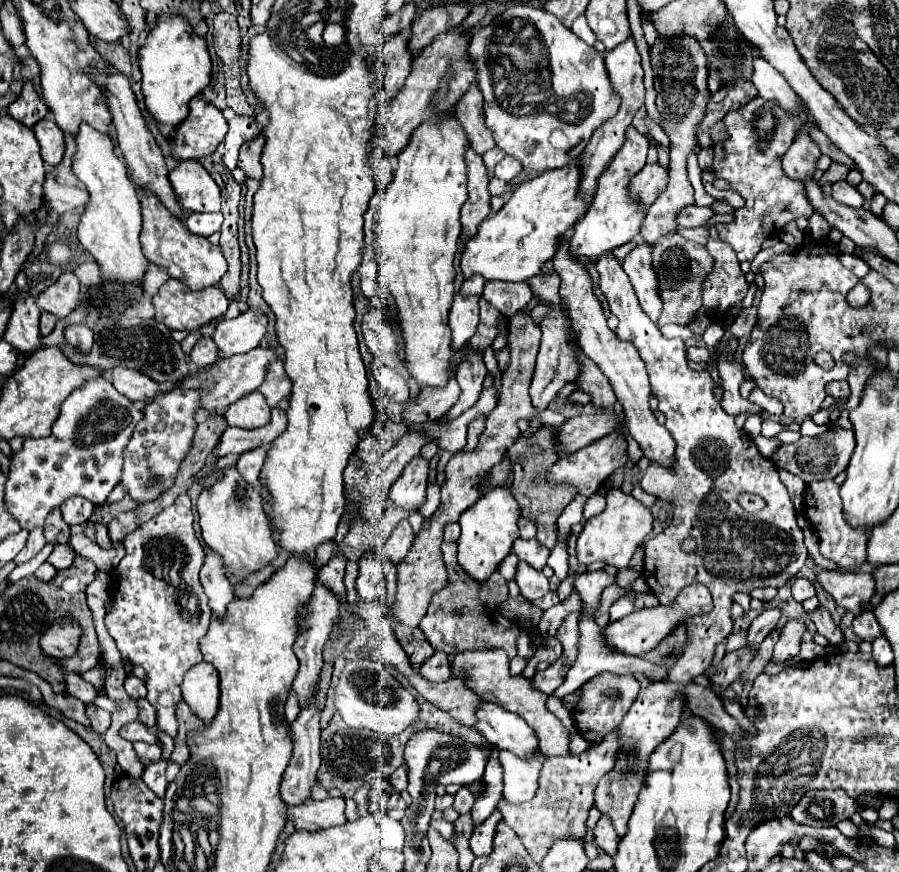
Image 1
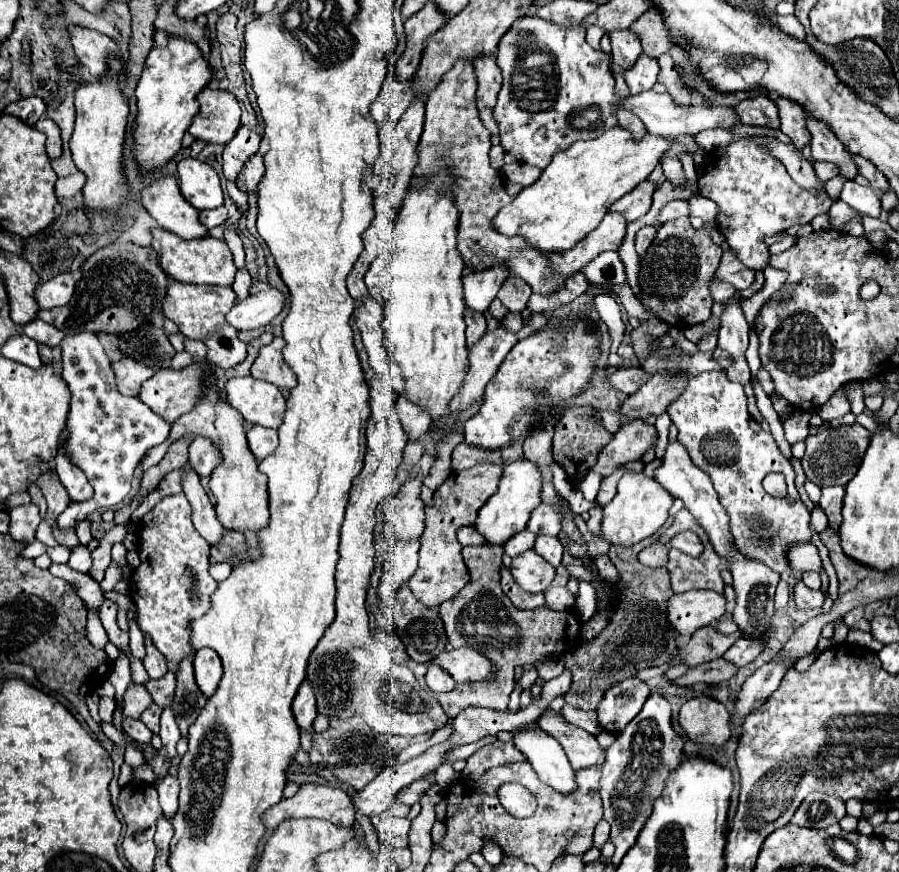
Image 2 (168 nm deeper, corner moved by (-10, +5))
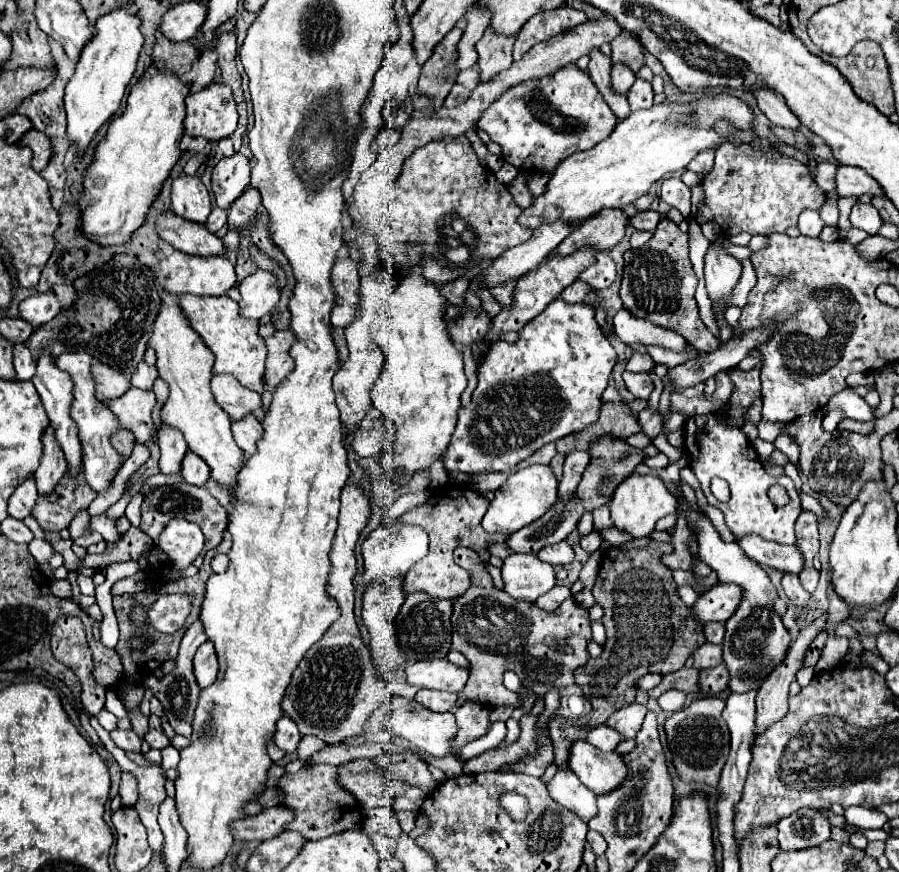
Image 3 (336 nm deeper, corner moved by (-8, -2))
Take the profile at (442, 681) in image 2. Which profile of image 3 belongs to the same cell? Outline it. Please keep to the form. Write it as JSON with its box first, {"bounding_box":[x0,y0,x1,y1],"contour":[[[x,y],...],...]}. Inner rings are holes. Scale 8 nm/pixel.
{"bounding_box":[414,690,458,712],"contour":[[[418,690],[414,700],[418,704],[424,704],[424,708],[432,710],[432,712],[448,712],[456,706],[458,694],[450,694],[450,692],[438,692],[438,690]]]}

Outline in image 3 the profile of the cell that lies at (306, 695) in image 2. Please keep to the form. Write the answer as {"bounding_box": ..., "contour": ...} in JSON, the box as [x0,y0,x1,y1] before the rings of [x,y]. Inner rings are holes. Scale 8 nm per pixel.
{"bounding_box":[274,716,300,754],"contour":[[[282,716],[278,722],[276,722],[276,732],[274,732],[274,744],[284,750],[286,754],[294,752],[298,742],[300,742],[300,732],[296,728],[296,724],[292,720],[288,720],[288,716]]]}

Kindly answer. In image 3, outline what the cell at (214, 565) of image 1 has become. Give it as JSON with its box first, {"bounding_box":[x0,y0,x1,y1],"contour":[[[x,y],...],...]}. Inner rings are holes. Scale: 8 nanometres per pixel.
{"bounding_box":[158,424,188,474],"contour":[[[162,424],[162,428],[158,430],[158,444],[160,444],[160,472],[164,474],[174,474],[180,472],[182,468],[182,458],[188,450],[184,436],[180,430]]]}

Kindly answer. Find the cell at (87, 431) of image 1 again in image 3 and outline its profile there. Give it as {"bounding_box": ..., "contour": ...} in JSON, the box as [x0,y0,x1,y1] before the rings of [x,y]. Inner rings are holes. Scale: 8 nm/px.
{"bounding_box":[58,352,120,494],"contour":[[[64,352],[58,356],[58,366],[72,376],[74,382],[74,402],[72,402],[72,418],[78,424],[80,440],[82,440],[82,456],[84,456],[84,474],[88,484],[100,494],[112,486],[114,476],[120,470],[120,454],[110,446],[110,436],[120,430],[114,414],[94,396],[94,380],[90,374],[92,356],[88,352]]]}

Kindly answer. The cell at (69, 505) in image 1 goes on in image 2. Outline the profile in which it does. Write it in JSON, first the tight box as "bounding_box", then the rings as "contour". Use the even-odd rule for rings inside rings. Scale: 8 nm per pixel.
{"bounding_box":[52,445,94,503],"contour":[[[58,445],[58,455],[54,457],[52,463],[54,463],[54,471],[58,473],[62,485],[66,487],[66,491],[74,503],[82,503],[82,501],[92,499],[92,495],[94,495],[92,485],[88,483],[86,475],[64,457],[62,445]]]}

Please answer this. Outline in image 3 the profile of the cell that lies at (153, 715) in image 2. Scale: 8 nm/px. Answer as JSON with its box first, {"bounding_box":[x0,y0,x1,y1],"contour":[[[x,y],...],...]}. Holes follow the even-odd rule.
{"bounding_box":[144,714,170,750],"contour":[[[150,714],[150,730],[146,732],[144,740],[150,744],[150,748],[158,748],[158,750],[170,746],[170,740],[166,738],[166,734],[162,730],[162,720],[154,714]]]}

